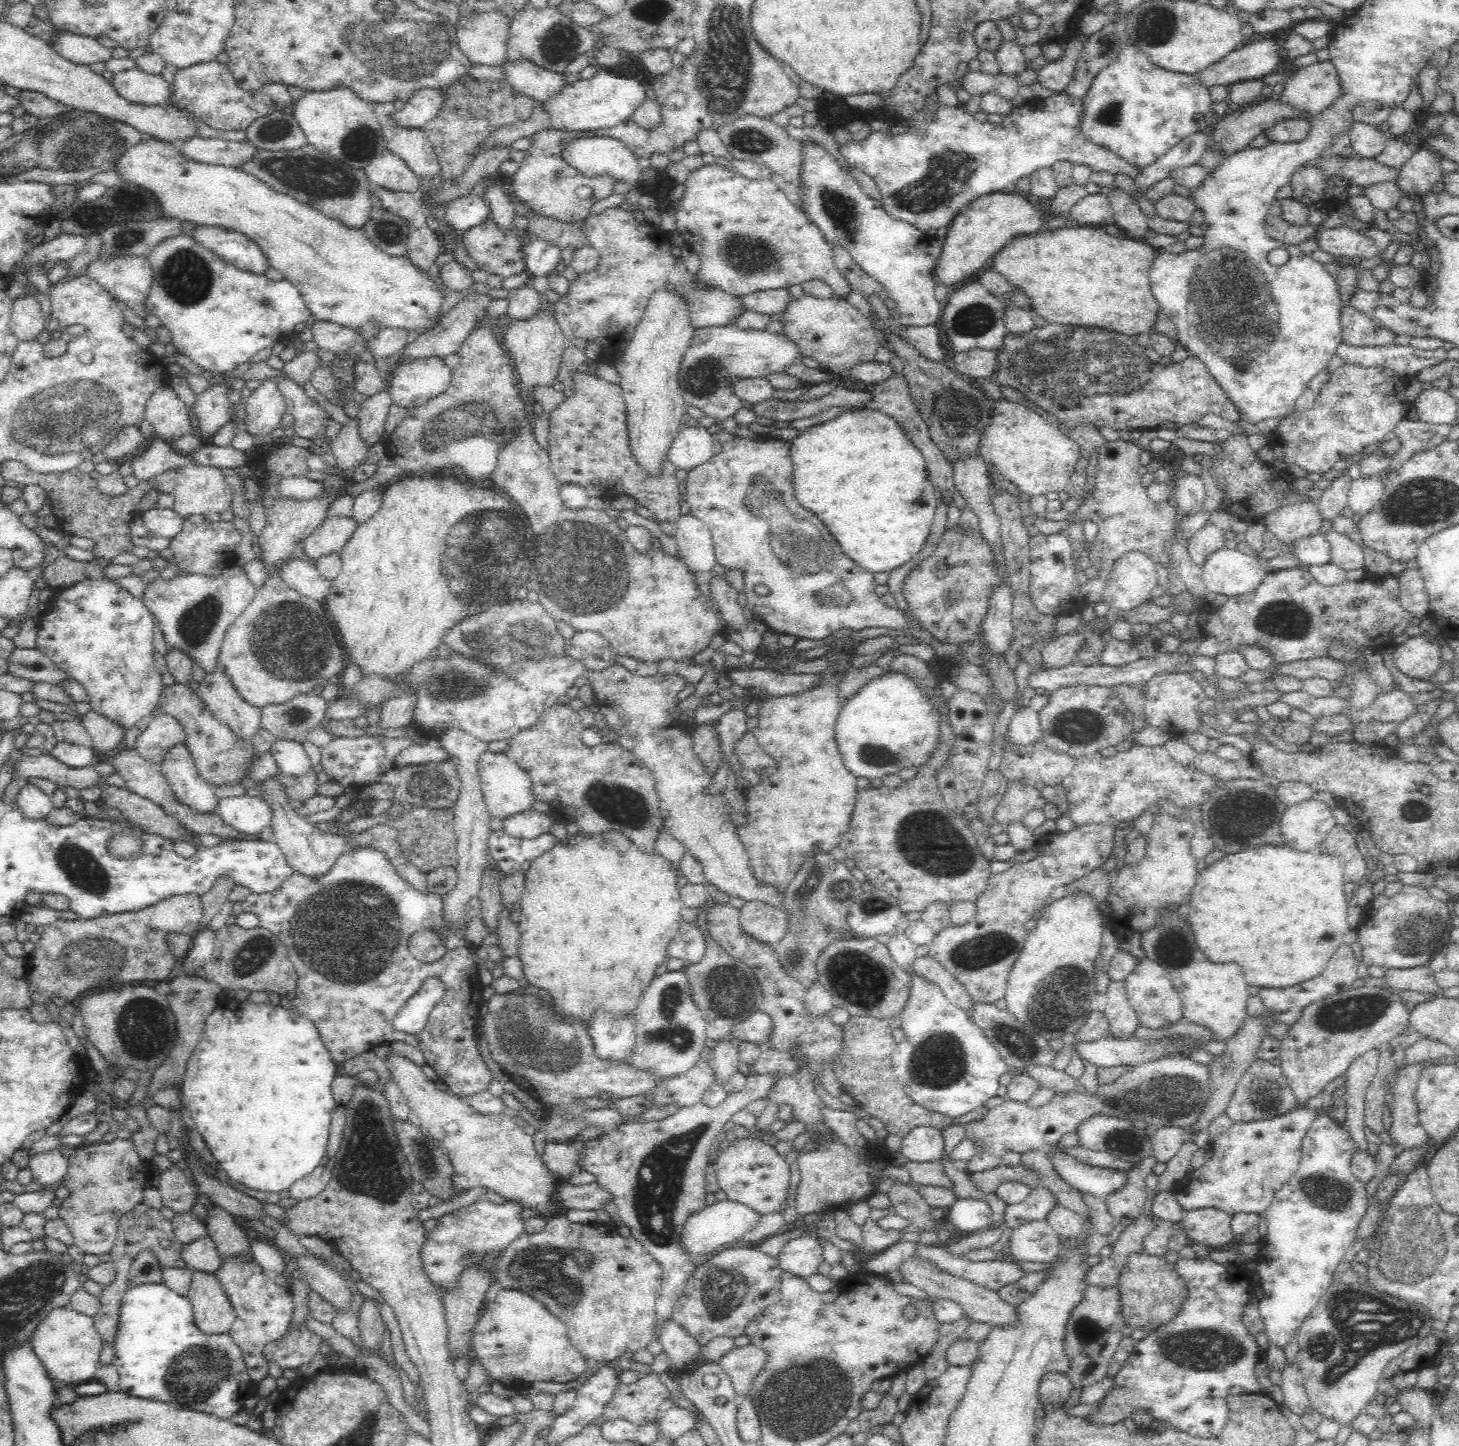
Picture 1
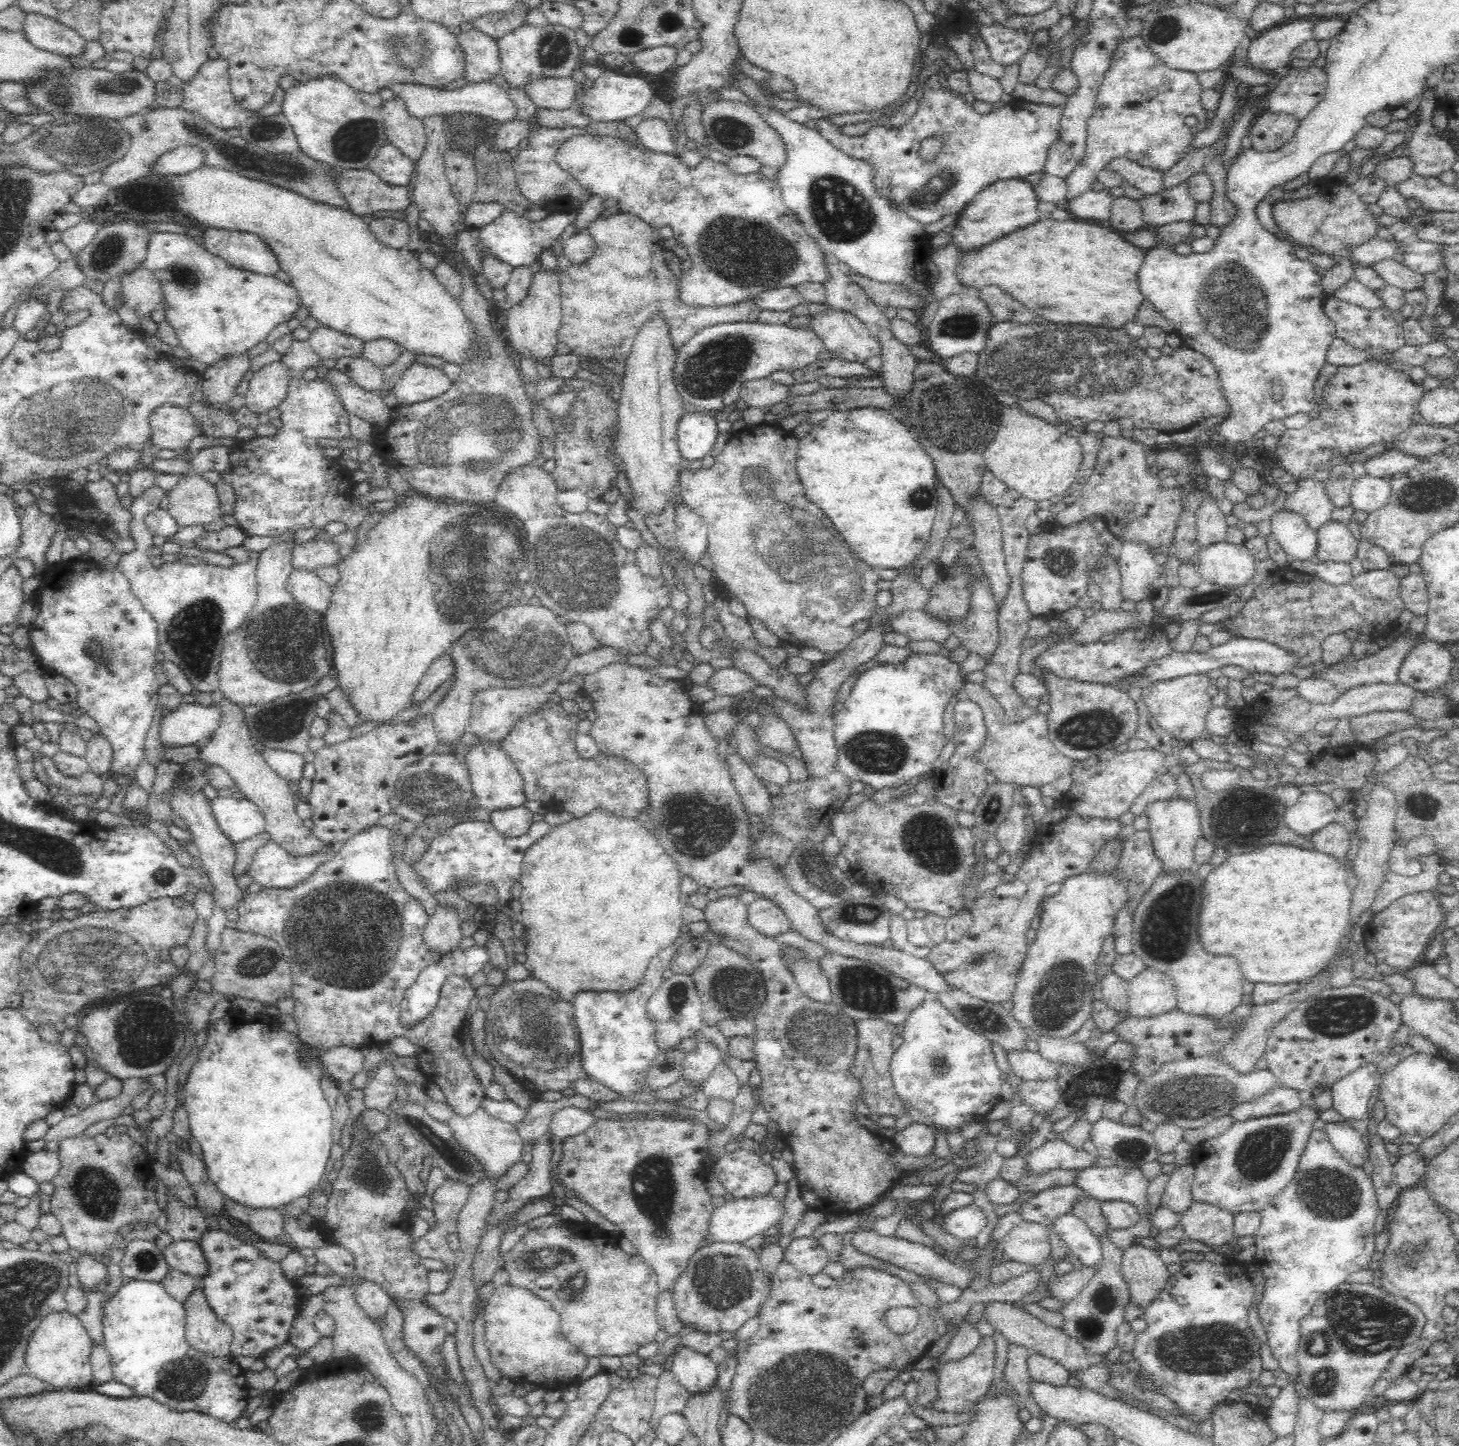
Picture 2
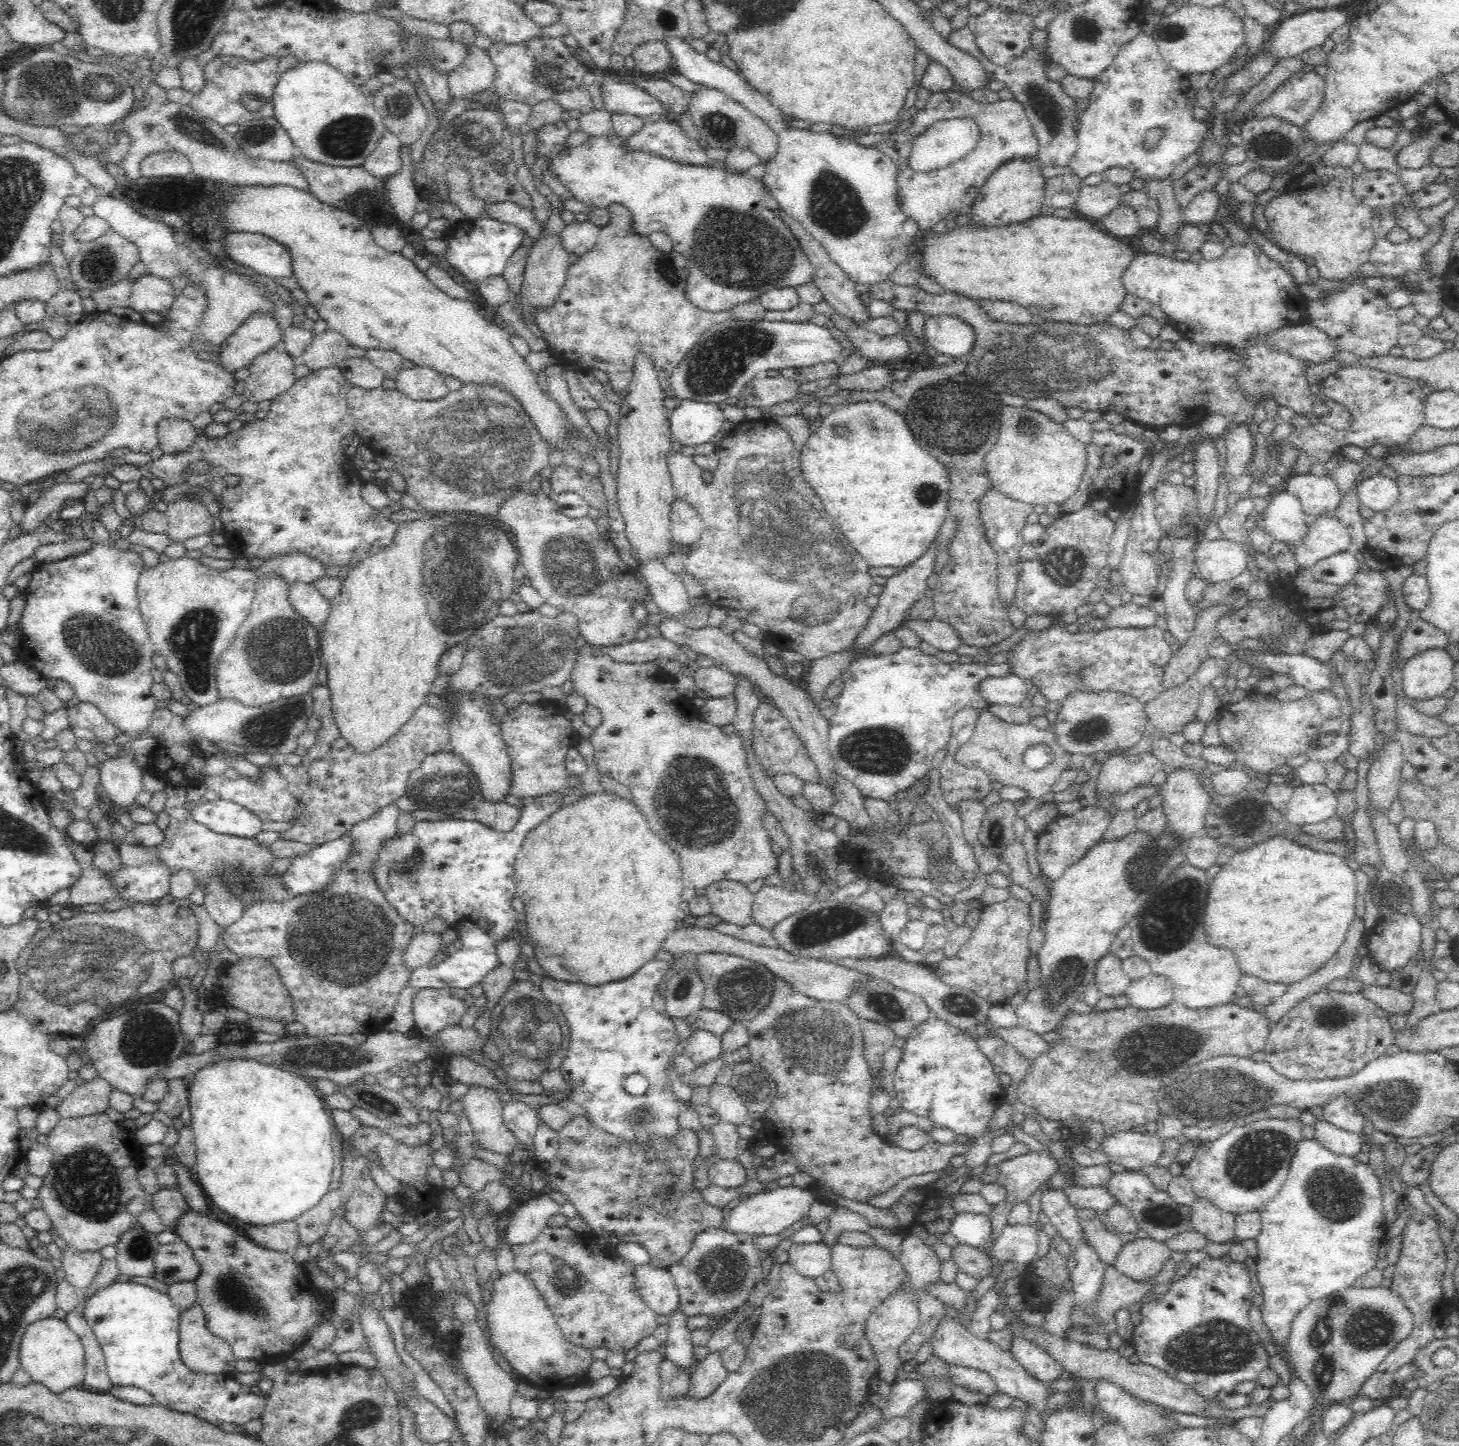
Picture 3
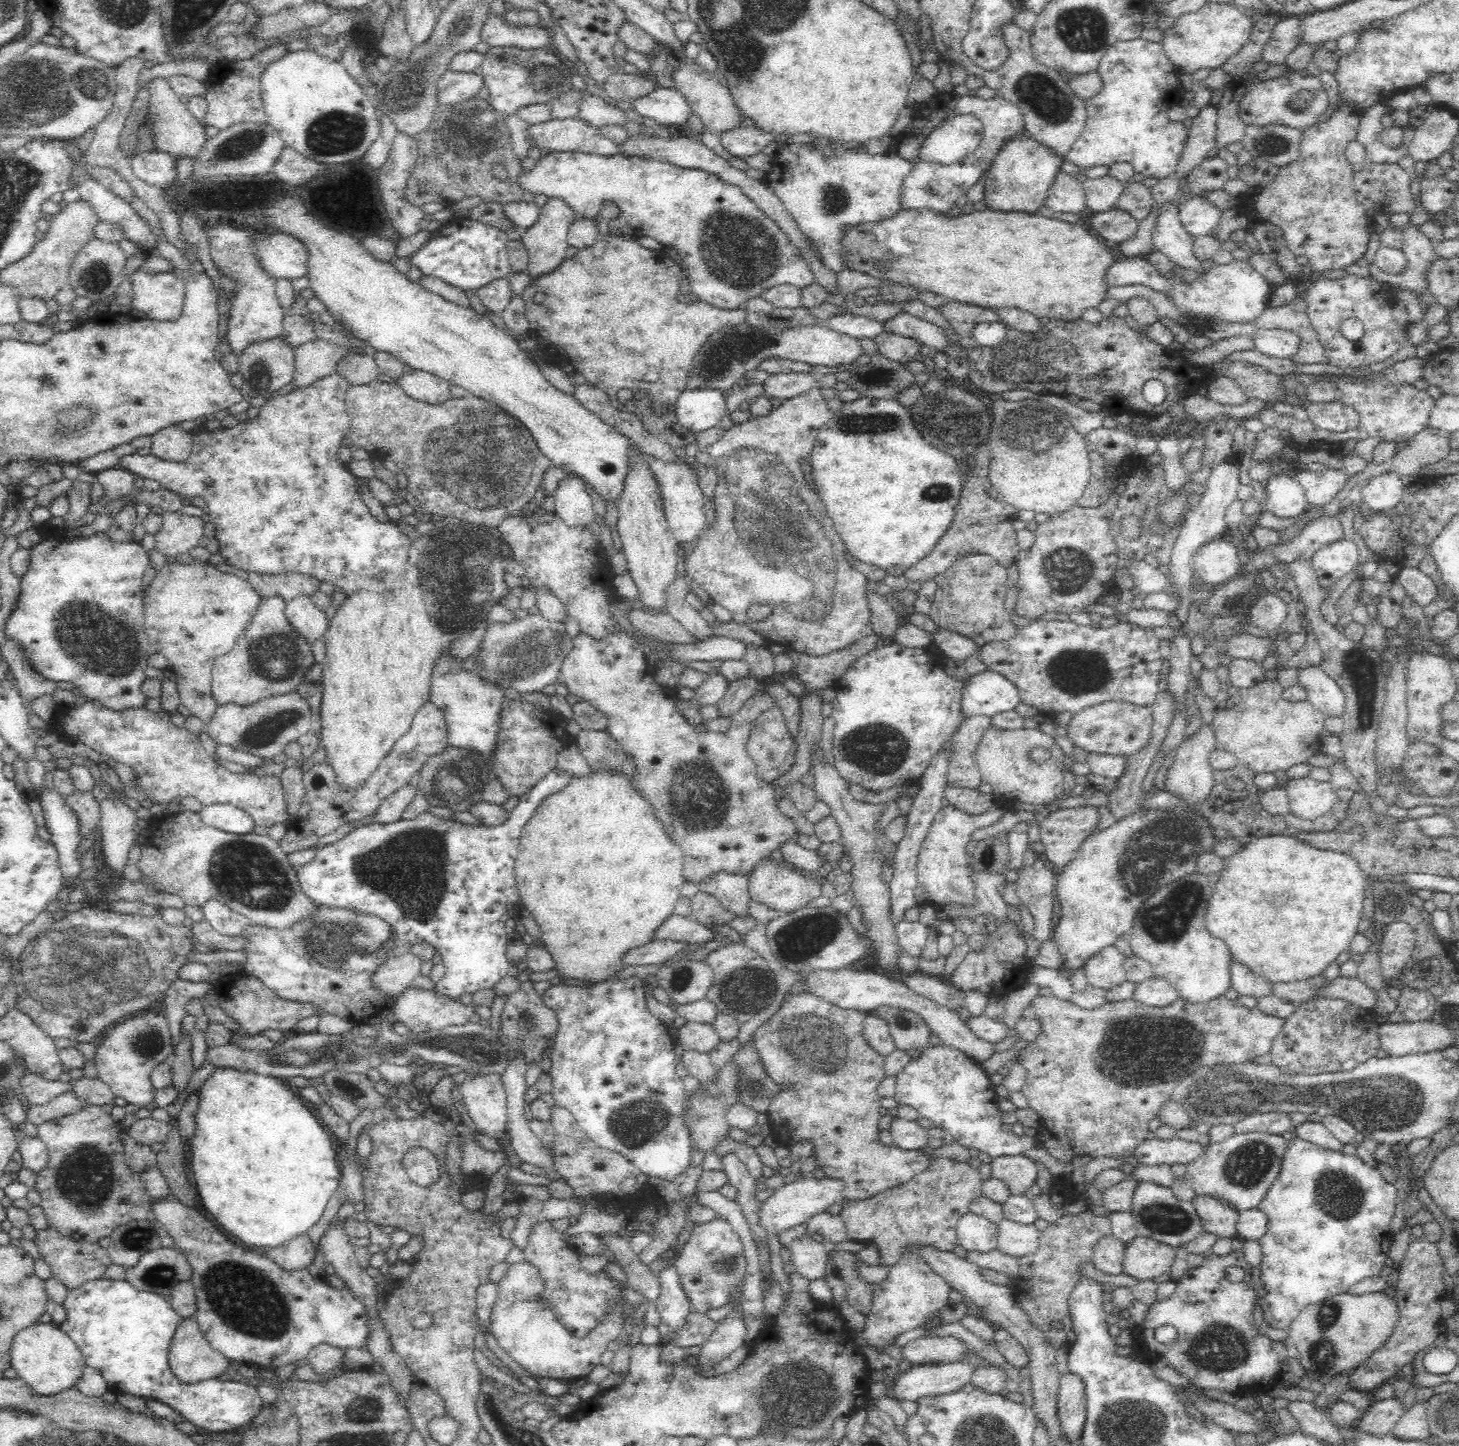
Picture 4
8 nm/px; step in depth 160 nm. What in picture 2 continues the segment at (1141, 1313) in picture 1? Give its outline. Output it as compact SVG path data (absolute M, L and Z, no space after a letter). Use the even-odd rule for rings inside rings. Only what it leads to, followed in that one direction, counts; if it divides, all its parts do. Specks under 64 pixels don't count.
M1132 1245L1123 1250L1120 1270L1124 1282L1128 1285L1129 1304L1140 1308L1141 1312L1159 1298L1171 1277L1168 1265L1160 1259L1159 1252L1143 1245Z

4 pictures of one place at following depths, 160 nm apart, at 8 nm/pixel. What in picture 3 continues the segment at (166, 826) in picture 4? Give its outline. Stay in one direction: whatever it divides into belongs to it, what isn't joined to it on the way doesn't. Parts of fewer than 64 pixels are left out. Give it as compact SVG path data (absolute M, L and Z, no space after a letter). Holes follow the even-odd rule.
M165 784L166 799L164 802L166 814L170 816L169 826L164 830L165 838L162 843L152 847L126 844L124 838L118 840L120 860L126 865L136 865L149 861L156 855L163 858L172 874L181 868L188 868L196 875L196 884L207 884L210 871L220 871L224 875L224 881L232 893L240 897L243 905L256 899L276 898L284 899L289 896L281 881L281 875L270 877L266 874L266 868L270 861L275 860L270 847L256 843L253 838L240 838L228 835L216 834L207 826L193 819L190 811L186 809L186 788L180 785Z

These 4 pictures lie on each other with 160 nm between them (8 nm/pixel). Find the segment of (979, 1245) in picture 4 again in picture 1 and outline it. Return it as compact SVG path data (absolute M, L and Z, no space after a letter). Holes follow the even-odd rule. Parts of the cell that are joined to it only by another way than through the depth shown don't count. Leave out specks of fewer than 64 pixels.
M958 1198L947 1209L946 1218L955 1226L956 1233L967 1234L978 1229L986 1230L992 1222L992 1211L990 1210L990 1204L984 1202L984 1200Z

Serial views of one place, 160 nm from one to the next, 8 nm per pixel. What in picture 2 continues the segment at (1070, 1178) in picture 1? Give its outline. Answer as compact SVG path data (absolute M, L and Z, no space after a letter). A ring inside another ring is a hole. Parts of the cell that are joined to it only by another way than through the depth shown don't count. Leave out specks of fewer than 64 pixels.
M1091 1166L1080 1169L1074 1177L1073 1186L1079 1188L1084 1196L1092 1197L1098 1201L1124 1200L1138 1205L1139 1215L1146 1208L1146 1193L1148 1182L1144 1178L1140 1168L1128 1168L1123 1166Z

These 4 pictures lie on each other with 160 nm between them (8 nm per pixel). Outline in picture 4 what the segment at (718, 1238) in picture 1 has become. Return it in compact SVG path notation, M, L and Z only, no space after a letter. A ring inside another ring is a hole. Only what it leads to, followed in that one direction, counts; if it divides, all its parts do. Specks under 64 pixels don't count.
M808 1176L804 1179L796 1179L794 1182L790 1182L790 1184L784 1183L783 1186L772 1192L770 1198L766 1198L757 1206L755 1222L767 1234L771 1271L781 1288L783 1299L788 1296L790 1286L788 1286L788 1280L785 1276L787 1269L783 1267L780 1257L782 1246L779 1242L778 1234L784 1232L784 1230L790 1230L790 1228L794 1228L798 1224L804 1224L808 1218L824 1212L832 1204L836 1204L839 1199L841 1199L840 1181L828 1177L817 1180L813 1176Z

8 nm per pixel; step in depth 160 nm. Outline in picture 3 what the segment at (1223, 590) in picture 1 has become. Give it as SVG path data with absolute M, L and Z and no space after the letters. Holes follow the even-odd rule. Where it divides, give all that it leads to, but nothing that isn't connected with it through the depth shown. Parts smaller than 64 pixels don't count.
M1201 538L1195 556L1195 573L1208 583L1232 580L1252 568L1251 558L1241 544L1226 538L1212 541Z

